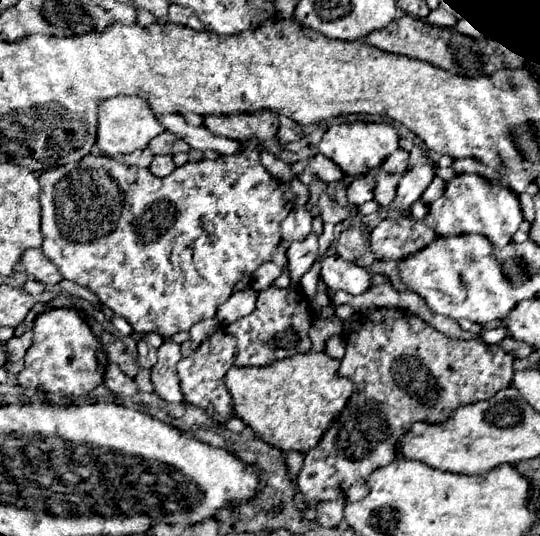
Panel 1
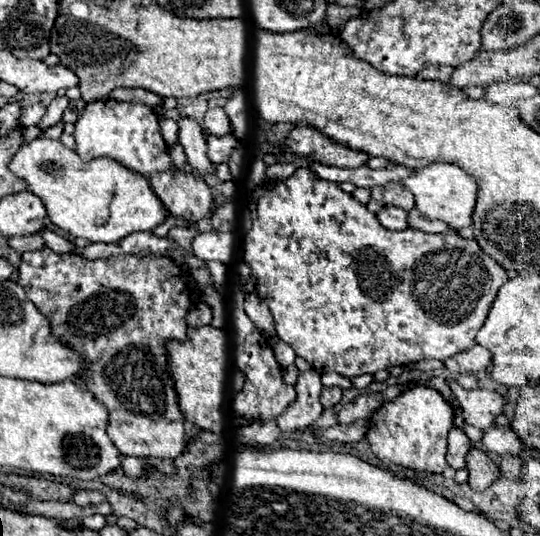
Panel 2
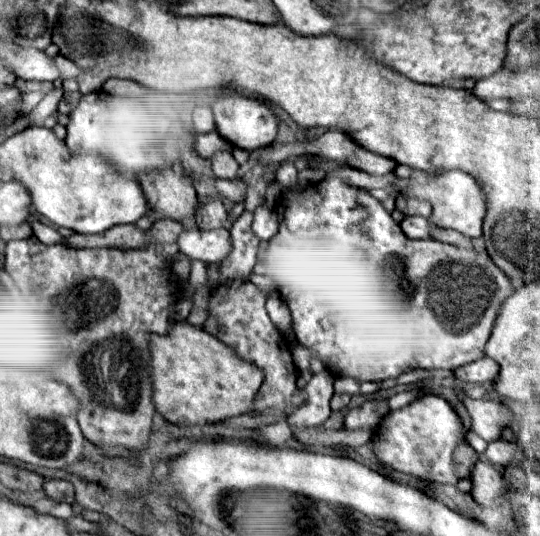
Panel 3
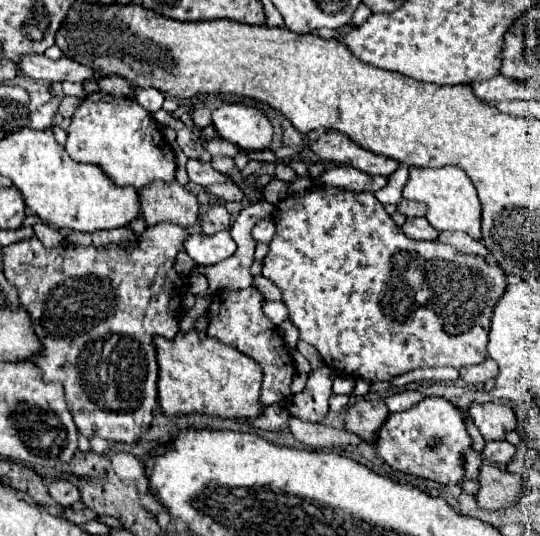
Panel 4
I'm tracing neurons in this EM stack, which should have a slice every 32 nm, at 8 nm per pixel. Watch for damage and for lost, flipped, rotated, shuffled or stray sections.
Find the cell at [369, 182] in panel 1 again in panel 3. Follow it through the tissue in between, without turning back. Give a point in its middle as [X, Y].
[224, 167]

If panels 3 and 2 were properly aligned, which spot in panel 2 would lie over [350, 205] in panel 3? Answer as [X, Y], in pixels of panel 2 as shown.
[320, 200]

